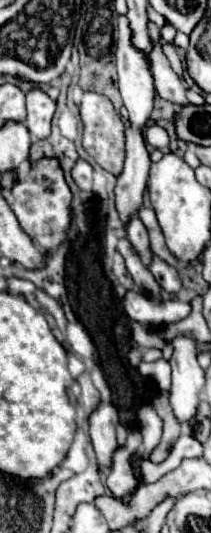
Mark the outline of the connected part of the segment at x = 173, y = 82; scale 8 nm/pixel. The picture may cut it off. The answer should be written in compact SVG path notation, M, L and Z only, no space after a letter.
M148 20L148 34L150 34L150 40L152 40L152 50L150 50L148 58L150 58L150 66L152 66L152 76L154 76L156 92L162 98L166 98L172 104L176 104L176 106L188 104L186 94L184 94L184 86L180 84L178 76L172 72L172 68L168 64L168 58L162 52L160 28L154 22L150 22L150 20Z

